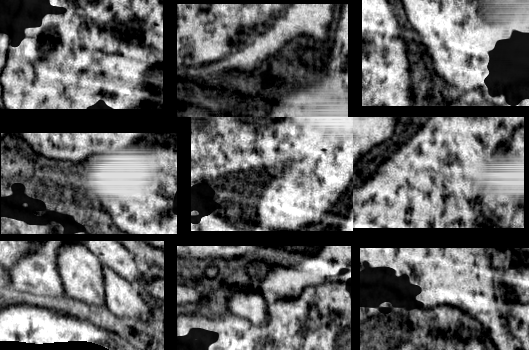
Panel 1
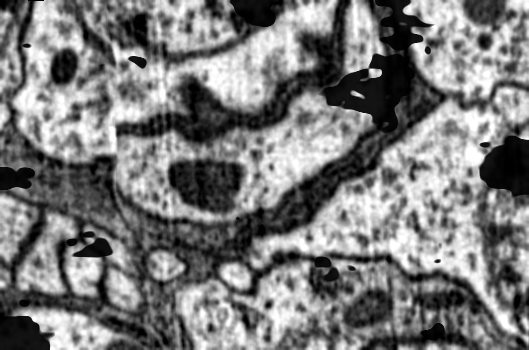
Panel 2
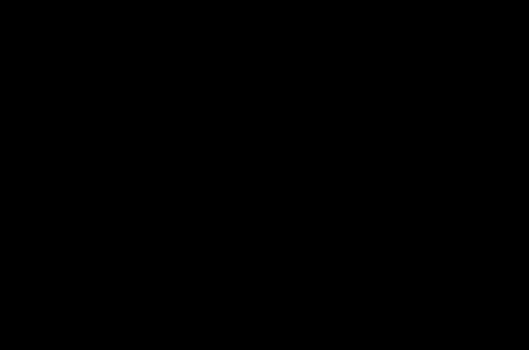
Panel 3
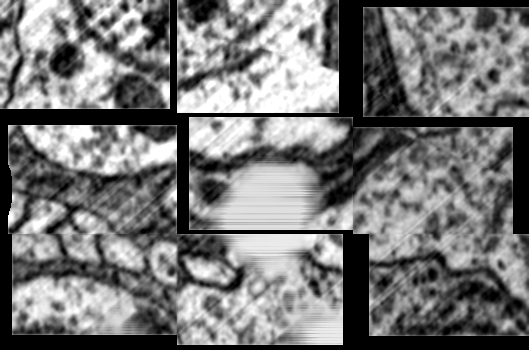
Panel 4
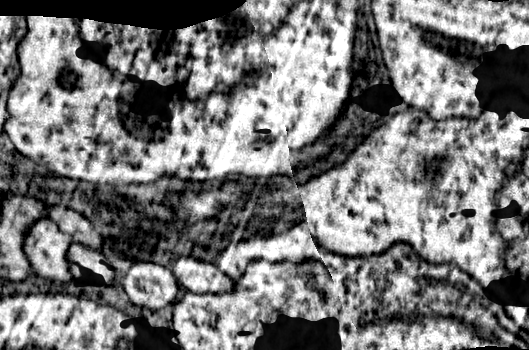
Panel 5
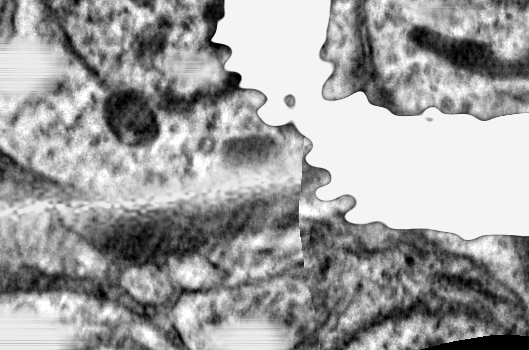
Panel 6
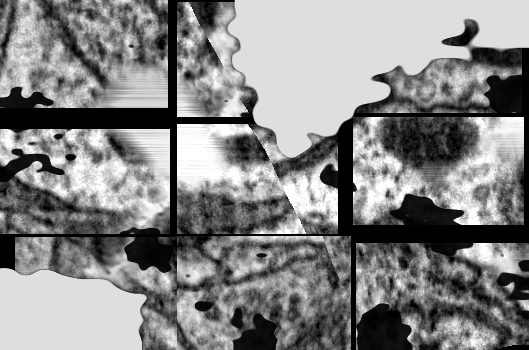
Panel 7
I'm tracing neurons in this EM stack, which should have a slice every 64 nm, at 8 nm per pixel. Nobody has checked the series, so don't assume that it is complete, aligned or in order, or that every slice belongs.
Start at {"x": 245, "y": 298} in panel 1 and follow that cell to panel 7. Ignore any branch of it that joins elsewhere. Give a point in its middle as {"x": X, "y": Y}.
{"x": 186, "y": 265}

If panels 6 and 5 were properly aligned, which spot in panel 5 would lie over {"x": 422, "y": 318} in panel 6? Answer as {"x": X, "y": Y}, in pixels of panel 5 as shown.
{"x": 409, "y": 320}

